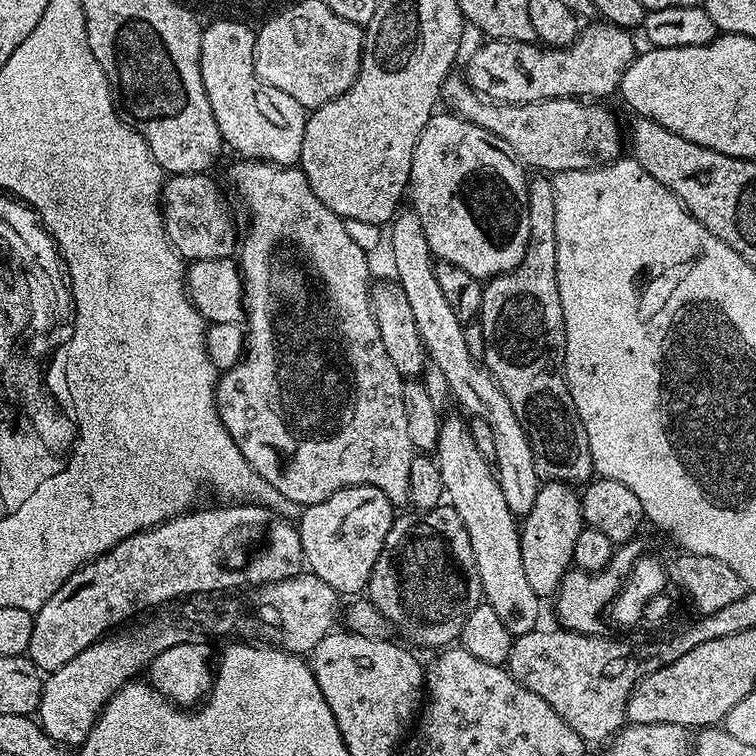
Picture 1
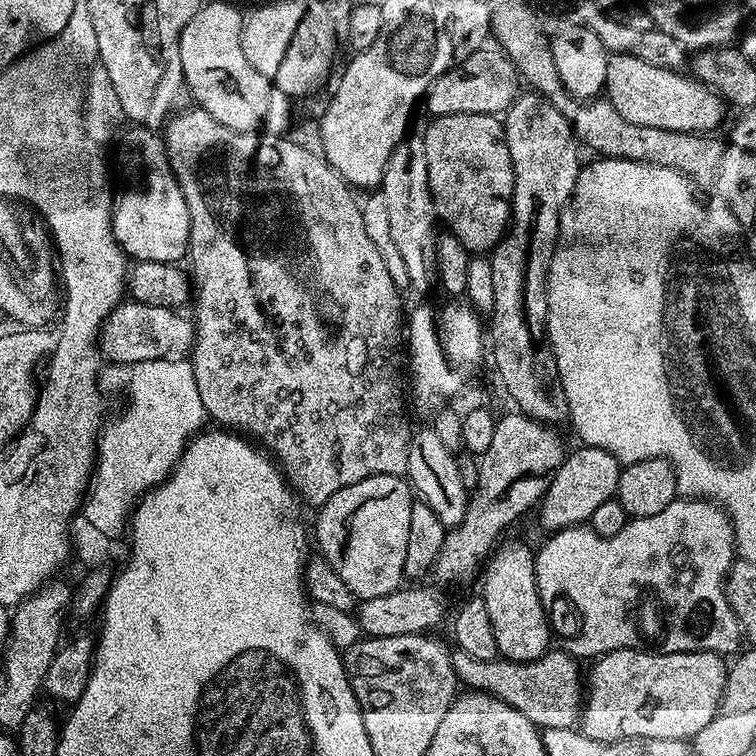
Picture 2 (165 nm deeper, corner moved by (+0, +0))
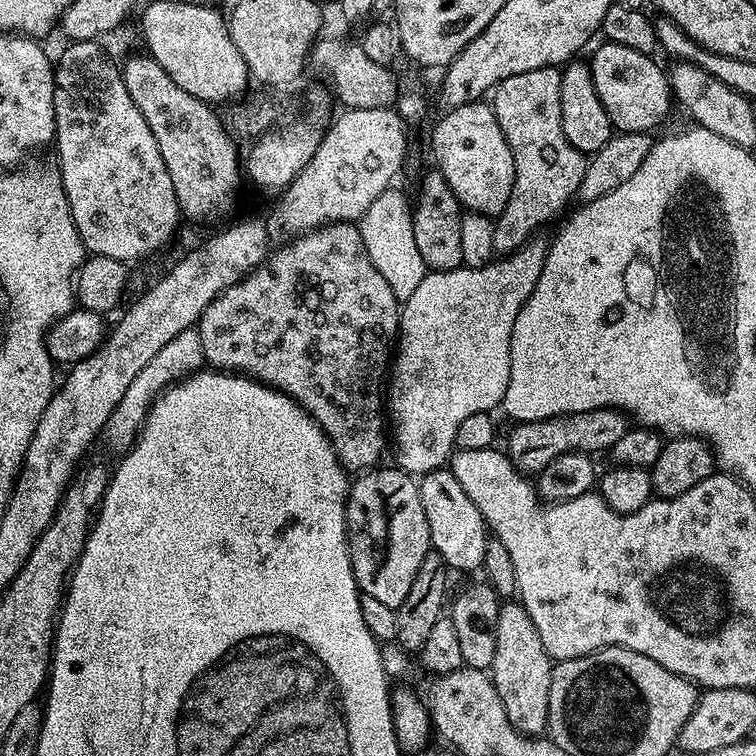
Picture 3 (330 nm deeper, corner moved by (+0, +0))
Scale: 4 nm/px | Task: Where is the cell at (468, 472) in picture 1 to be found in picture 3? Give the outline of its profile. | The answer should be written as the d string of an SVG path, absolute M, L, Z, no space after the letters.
M518 602L501 603L490 675L498 690L498 698L502 698L506 718L510 718L512 725L524 736L539 737L548 727L553 667L554 661L546 646L542 646L542 638L538 638L538 630L534 630L530 614L526 614Z

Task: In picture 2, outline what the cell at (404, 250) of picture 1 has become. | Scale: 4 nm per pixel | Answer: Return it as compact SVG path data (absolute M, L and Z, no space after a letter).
M412 134L394 148L383 172L380 195L386 202L390 235L406 265L409 287L426 292L437 283L438 217L430 194L426 150L423 137Z

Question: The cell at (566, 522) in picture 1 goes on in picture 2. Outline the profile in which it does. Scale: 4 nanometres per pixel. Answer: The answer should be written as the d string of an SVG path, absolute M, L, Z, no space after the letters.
M576 446L565 455L560 469L554 474L543 500L538 505L540 524L548 528L549 533L560 532L563 528L575 528L587 525L590 514L602 506L602 502L613 499L618 486L620 469L619 460L601 448Z

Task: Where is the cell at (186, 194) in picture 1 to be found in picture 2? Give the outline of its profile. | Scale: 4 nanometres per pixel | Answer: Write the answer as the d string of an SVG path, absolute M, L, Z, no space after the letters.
M139 126L131 129L124 136L124 148L128 157L124 160L124 172L128 177L124 180L124 189L119 189L112 205L112 233L118 246L125 256L139 262L162 262L176 264L188 255L188 239L190 238L190 210L186 210L186 198L172 173L168 161L168 151L164 148L164 141L155 131Z

